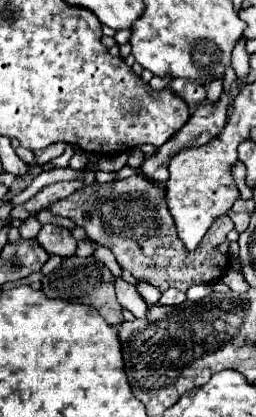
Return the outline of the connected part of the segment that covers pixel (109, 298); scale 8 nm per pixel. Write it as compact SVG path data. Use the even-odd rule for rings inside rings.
M78 256L66 258L58 270L44 276L42 292L48 298L60 298L60 300L70 300L70 302L92 306L104 316L104 320L110 326L118 326L124 320L122 306L118 304L116 294L114 294L114 276L110 274L110 270L102 262L96 262L92 256L80 258L80 260L78 260Z

